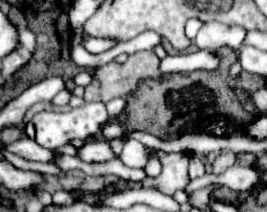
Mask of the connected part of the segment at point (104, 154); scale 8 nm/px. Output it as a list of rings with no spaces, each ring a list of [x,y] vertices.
[[[86,142],[78,150],[78,158],[84,162],[108,162],[114,160],[116,154],[108,142]]]

